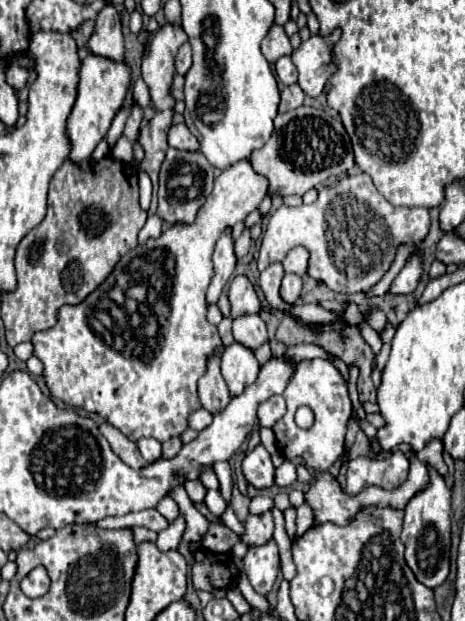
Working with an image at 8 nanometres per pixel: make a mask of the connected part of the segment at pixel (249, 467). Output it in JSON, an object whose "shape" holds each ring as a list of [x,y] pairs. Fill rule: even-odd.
{"shape":[[[258,444],[250,454],[246,454],[242,462],[242,472],[248,480],[258,490],[270,488],[274,484],[274,466],[270,460],[270,454],[262,444]]]}

